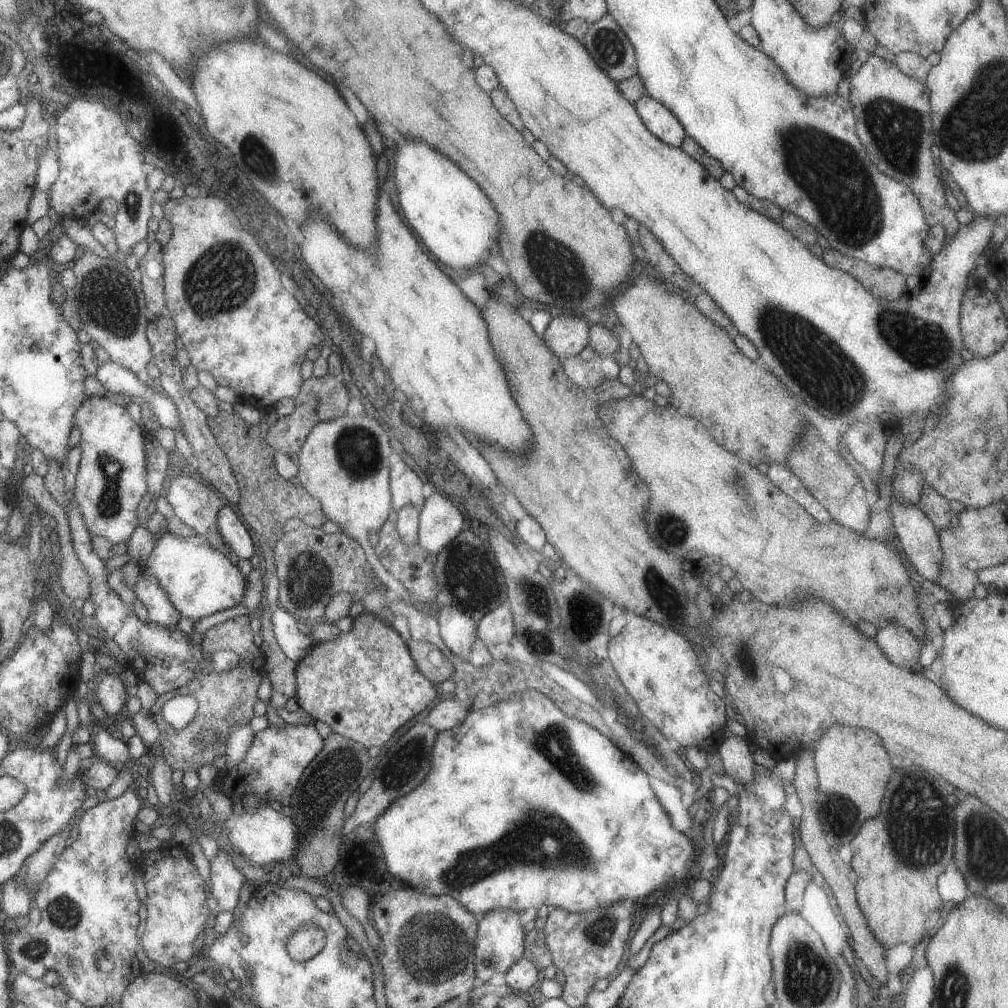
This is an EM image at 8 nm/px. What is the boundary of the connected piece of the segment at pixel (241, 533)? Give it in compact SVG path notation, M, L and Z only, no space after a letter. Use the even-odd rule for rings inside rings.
M227 504L220 510L217 528L239 560L251 560L255 556L255 542L249 534L249 528L241 522L239 514L232 507L231 504Z

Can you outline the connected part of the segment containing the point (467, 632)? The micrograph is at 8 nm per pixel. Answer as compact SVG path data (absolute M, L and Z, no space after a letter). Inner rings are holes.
M451 607L439 609L435 618L445 646L461 660L468 662L472 642L476 639L476 623Z

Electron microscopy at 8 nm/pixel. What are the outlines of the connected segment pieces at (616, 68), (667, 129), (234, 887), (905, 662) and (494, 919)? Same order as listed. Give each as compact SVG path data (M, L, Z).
M608 12L589 24L581 43L597 66L616 83L638 74L634 46Z
M644 94L634 102L638 117L654 137L670 147L680 147L687 135L675 115L658 100Z
M221 849L209 860L211 864L211 889L222 911L233 911L239 904L241 888L248 878L235 864L229 852Z
M888 623L877 629L873 639L887 660L895 666L913 670L919 661L921 646L918 640L897 623Z
M498 908L486 913L477 913L476 941L474 944L474 976L489 988L489 978L493 974L505 974L512 964L523 958L524 934L526 931L519 920L518 912Z

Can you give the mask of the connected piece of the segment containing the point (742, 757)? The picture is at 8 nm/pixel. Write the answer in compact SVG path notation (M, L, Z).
M744 737L724 738L716 752L721 758L725 775L743 785L754 779L756 764L752 759L752 746Z

